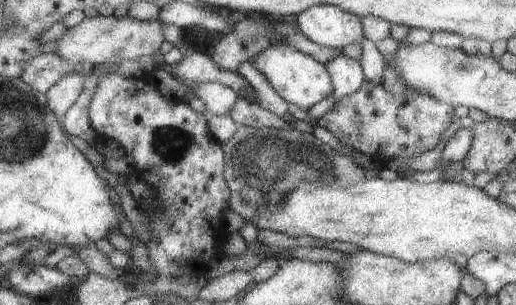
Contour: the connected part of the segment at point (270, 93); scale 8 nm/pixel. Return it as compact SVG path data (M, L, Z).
M244 61L239 71L251 82L253 88L257 90L257 97L262 108L271 110L274 114L281 116L288 122L291 118L290 112L288 112L289 102L286 102L284 97L281 97L279 92L276 92L273 84L256 68L253 61Z

